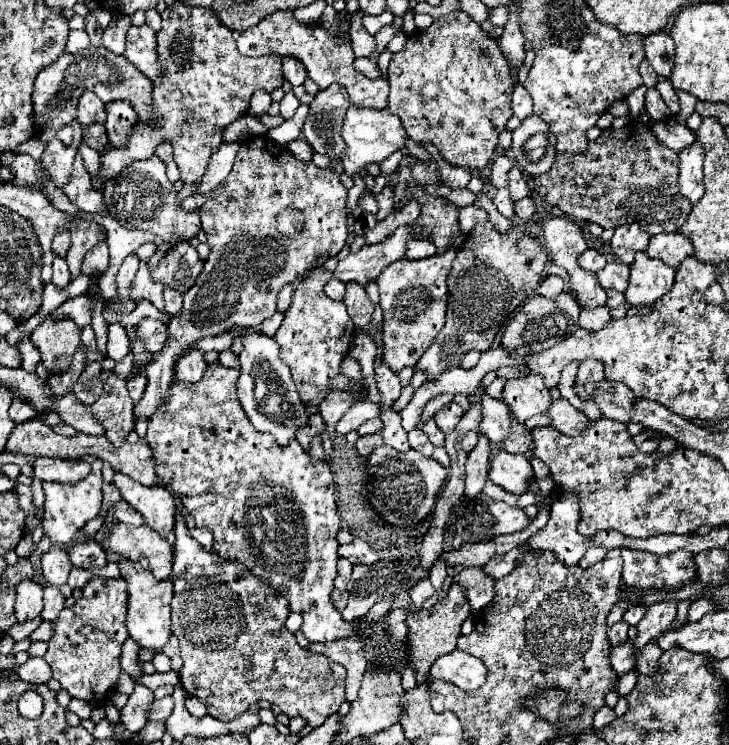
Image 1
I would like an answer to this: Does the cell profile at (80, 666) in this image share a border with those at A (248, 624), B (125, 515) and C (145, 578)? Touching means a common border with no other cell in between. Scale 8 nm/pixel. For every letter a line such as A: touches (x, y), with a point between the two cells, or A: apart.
A: apart
B: apart
C: touches (126, 604)

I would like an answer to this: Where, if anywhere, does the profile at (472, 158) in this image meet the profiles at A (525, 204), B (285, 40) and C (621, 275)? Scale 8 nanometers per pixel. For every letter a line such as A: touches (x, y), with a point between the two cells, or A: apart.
A: apart
B: touches (388, 92)
C: apart

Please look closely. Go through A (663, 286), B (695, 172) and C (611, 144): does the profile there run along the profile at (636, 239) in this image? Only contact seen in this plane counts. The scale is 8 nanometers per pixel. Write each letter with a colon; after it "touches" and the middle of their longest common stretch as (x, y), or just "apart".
A: touches (634, 256)
B: apart
C: touches (637, 224)

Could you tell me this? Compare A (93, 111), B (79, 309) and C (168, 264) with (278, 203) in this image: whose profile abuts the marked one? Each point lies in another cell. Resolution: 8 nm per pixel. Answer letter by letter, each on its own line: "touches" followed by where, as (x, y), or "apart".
A: apart
B: apart
C: touches (197, 278)

